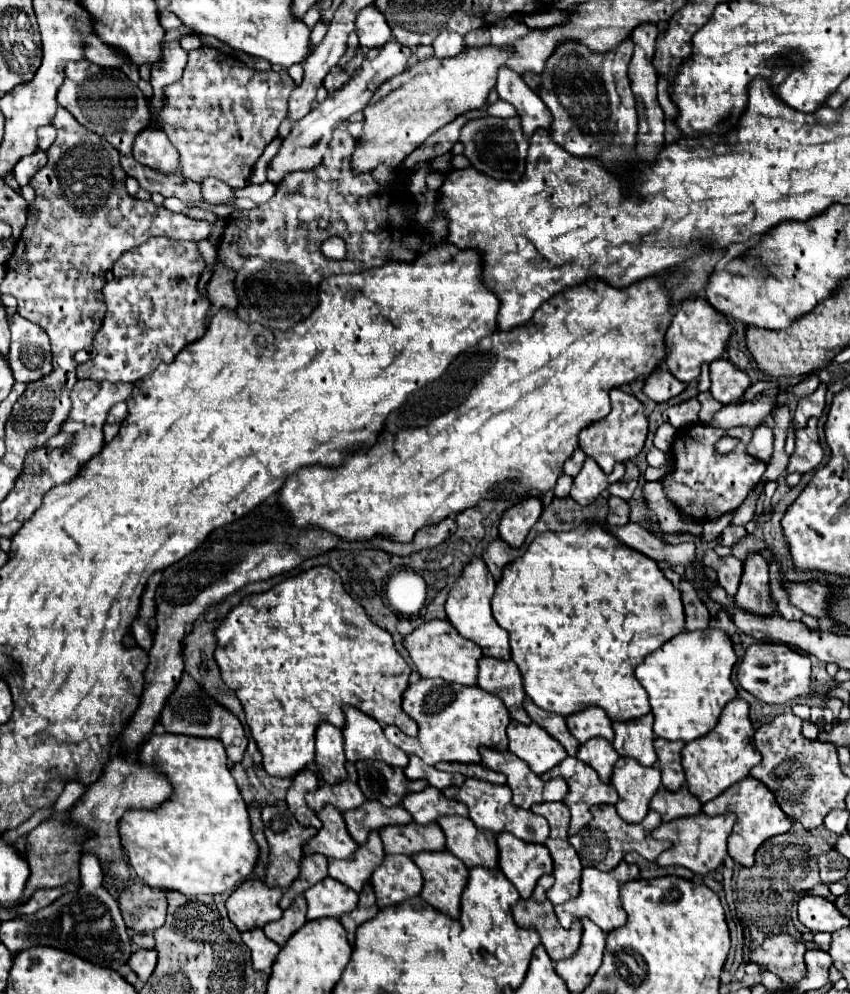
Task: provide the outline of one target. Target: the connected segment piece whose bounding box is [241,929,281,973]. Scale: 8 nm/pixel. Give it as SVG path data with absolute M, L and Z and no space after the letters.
M251 929L251 931L243 933L241 937L243 937L243 943L251 949L251 959L253 959L255 971L269 973L281 947L277 943L273 943L271 939L267 939L261 929Z

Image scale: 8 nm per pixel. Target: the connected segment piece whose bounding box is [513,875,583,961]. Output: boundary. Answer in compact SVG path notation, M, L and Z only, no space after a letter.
M543 875L531 895L529 901L519 901L515 907L513 907L513 915L515 915L515 923L521 927L521 929L535 929L539 935L541 935L541 941L543 941L543 947L547 951L547 955L553 959L553 961L561 961L561 959L569 959L577 949L579 949L579 943L581 943L582 925L580 921L575 920L569 929L563 929L557 921L557 915L553 911L553 905L551 901L547 899L547 891L551 889L553 885L553 875Z

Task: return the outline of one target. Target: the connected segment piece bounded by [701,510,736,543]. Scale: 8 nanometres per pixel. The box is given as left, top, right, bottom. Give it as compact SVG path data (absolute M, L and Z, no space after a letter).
M733 510L717 519L707 519L703 525L702 543L708 543L717 538L725 527L731 524L736 510Z

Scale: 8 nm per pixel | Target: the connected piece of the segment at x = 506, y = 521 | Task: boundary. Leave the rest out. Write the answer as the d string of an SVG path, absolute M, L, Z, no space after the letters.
M537 497L509 507L503 513L503 519L499 525L499 537L503 541L511 543L511 547L521 547L529 529L537 523L541 509L543 507L541 507L541 501Z

